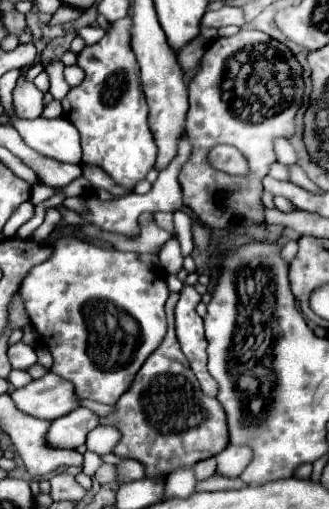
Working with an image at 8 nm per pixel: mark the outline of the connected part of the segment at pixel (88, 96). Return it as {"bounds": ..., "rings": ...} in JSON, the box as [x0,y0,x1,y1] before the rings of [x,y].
{"bounds":[62,16,156,192],"rings":[[[126,16],[112,24],[112,30],[106,32],[106,36],[86,46],[78,54],[78,66],[86,72],[82,84],[70,88],[70,92],[62,100],[64,116],[78,128],[80,142],[82,142],[82,162],[90,162],[100,166],[118,186],[126,188],[128,192],[134,192],[134,186],[146,178],[148,170],[152,170],[156,160],[156,144],[154,136],[148,128],[148,106],[142,94],[140,86],[140,66],[136,62],[134,50],[132,50],[132,18]]]}

